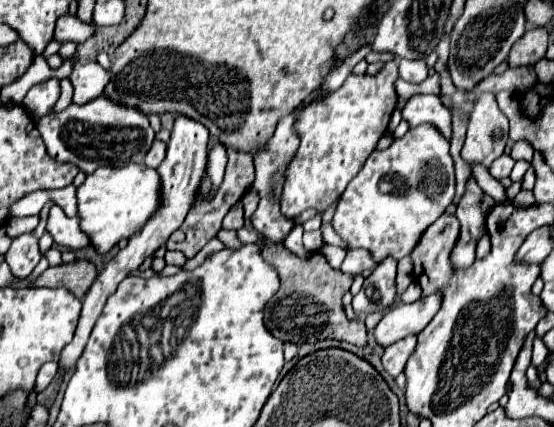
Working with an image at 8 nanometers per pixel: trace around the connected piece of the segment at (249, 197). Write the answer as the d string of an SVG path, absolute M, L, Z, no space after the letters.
M250 188L250 190L246 193L243 198L243 208L244 208L244 226L249 229L253 230L253 227L250 223L250 217L252 213L256 210L259 203L259 196L255 189Z

